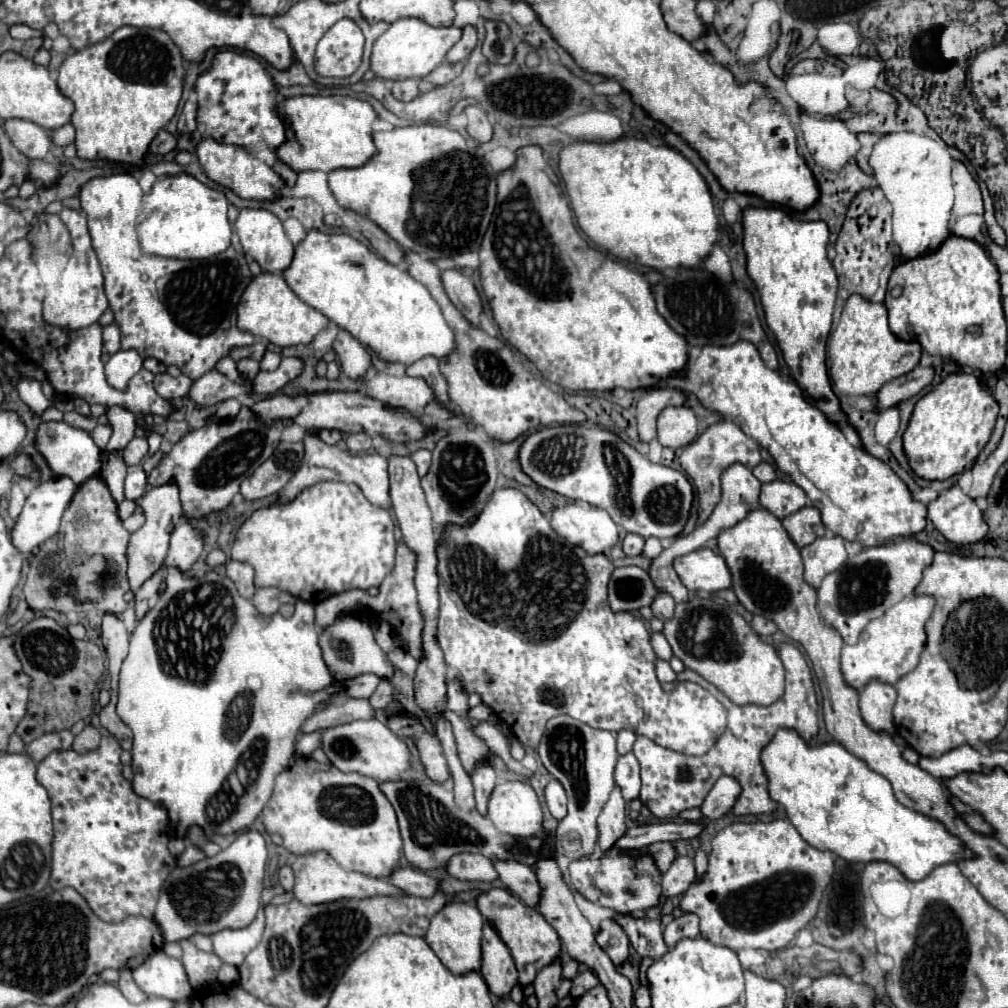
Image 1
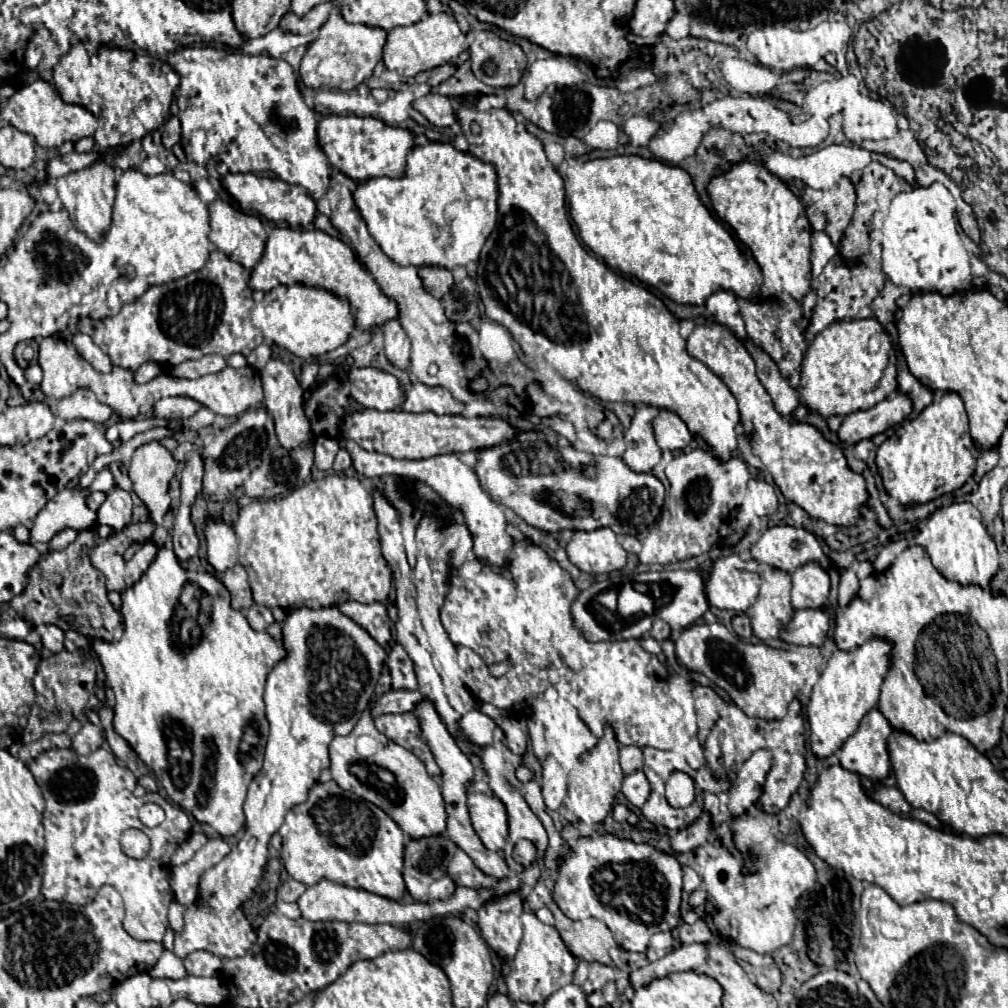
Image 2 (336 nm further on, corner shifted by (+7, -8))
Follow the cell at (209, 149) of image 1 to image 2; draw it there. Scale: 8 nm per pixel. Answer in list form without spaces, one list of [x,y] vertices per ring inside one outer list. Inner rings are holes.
[[[226,174],[222,176],[222,186],[228,190],[228,194],[240,204],[242,210],[258,212],[266,220],[282,218],[290,226],[306,226],[316,218],[316,202],[306,194],[304,188],[286,184],[278,178],[260,178],[256,174]]]

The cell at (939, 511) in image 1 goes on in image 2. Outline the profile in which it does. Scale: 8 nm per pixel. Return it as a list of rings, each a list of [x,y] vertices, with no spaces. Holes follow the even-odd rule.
[[[954,502],[950,506],[938,508],[928,520],[926,526],[920,530],[920,534],[914,538],[914,544],[920,544],[932,564],[948,578],[960,584],[978,584],[982,588],[988,588],[990,578],[998,570],[998,550],[988,534],[986,526],[982,524],[980,512],[970,502]]]

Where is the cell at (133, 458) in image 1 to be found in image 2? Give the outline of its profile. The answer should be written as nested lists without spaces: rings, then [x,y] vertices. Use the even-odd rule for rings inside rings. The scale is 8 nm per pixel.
[[[148,442],[144,446],[140,446],[130,462],[128,474],[130,480],[134,484],[134,492],[136,496],[144,502],[144,506],[148,508],[148,518],[150,522],[154,522],[156,530],[152,534],[152,540],[156,546],[164,546],[168,540],[168,530],[164,528],[164,518],[172,508],[172,498],[170,498],[170,481],[176,478],[178,482],[181,480],[181,472],[178,471],[178,462],[172,458],[172,454],[160,444],[160,442]]]

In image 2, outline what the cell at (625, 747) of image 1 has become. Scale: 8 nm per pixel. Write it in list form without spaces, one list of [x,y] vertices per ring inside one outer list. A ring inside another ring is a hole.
[[[620,746],[620,766],[624,774],[632,774],[642,768],[642,750],[638,746]]]

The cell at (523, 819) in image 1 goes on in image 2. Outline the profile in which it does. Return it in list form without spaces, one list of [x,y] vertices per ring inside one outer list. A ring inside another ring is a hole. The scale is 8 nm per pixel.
[[[470,794],[468,810],[472,826],[488,850],[502,852],[508,838],[508,812],[506,806],[488,794]]]

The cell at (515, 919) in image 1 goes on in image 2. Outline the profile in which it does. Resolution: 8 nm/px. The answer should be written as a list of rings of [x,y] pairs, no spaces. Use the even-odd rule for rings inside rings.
[[[522,912],[520,920],[524,926],[524,936],[520,940],[518,954],[510,966],[510,974],[506,976],[508,998],[512,1002],[528,1002],[528,1004],[540,1002],[542,1004],[558,988],[572,982],[574,970],[576,970],[576,958],[564,946],[558,930],[548,924],[542,924],[534,912]]]

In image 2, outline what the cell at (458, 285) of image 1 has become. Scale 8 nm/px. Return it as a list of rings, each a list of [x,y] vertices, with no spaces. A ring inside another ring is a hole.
[[[426,266],[426,268],[420,268],[418,270],[422,282],[424,282],[424,288],[428,294],[432,294],[434,298],[442,298],[454,284],[452,280],[452,274],[450,270],[446,268],[436,268],[436,266]]]

